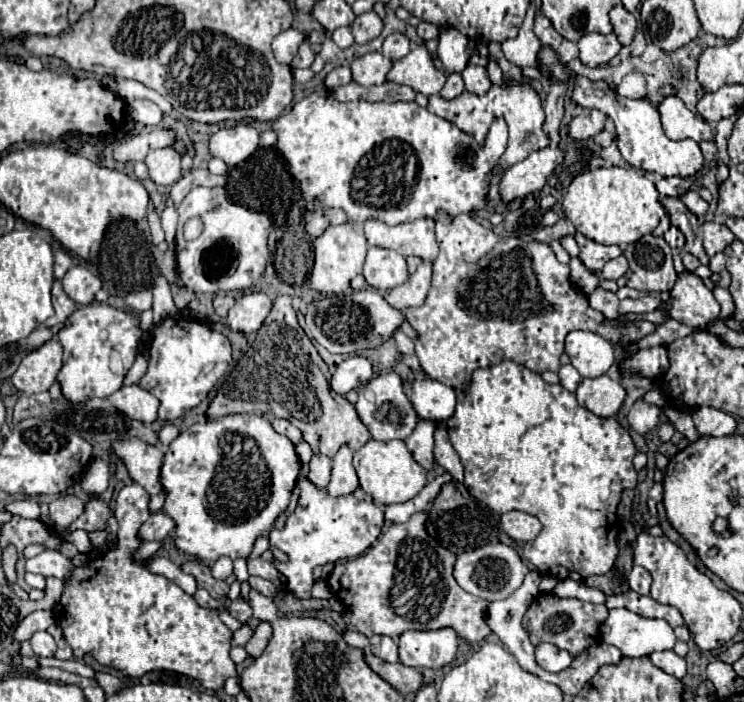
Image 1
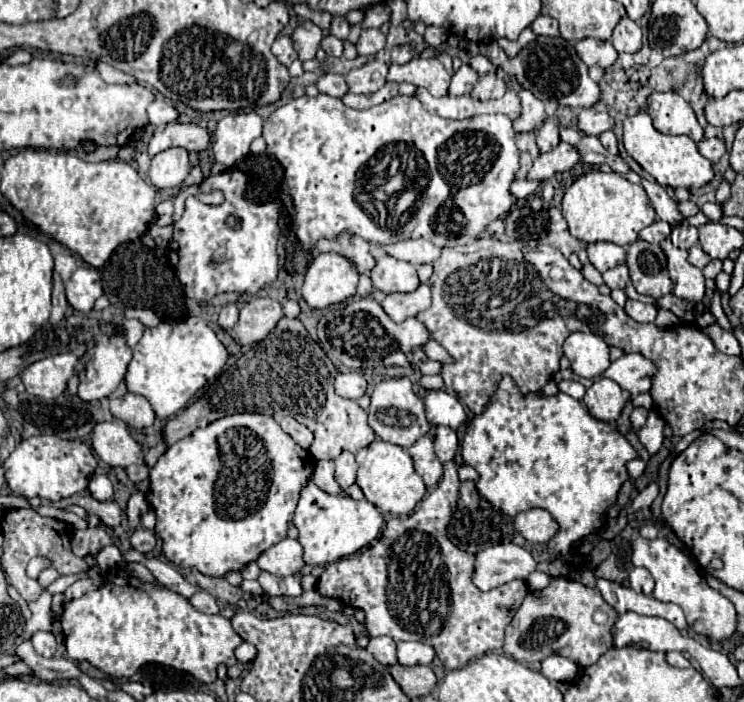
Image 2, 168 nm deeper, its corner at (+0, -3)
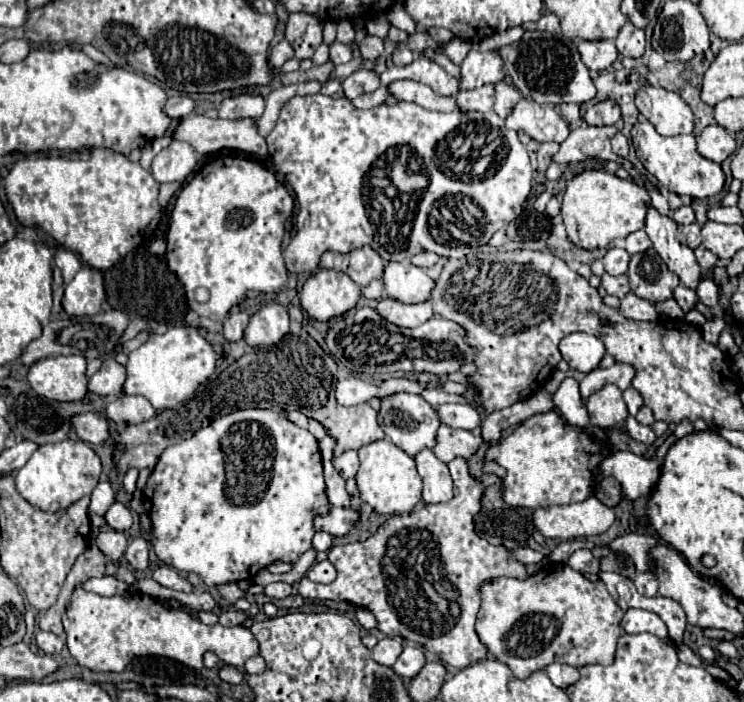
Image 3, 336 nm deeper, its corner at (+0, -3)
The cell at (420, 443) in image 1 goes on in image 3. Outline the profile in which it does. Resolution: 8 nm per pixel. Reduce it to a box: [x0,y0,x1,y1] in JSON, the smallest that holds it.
[416,449,452,503]

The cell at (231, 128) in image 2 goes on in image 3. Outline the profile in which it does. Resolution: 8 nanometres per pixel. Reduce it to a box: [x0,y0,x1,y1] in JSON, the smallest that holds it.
[220,93,264,119]

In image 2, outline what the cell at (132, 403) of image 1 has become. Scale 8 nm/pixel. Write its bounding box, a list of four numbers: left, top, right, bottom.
[110,393,156,429]

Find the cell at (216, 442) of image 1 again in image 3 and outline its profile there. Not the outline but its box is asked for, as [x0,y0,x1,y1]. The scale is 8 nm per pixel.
[144,409,330,585]

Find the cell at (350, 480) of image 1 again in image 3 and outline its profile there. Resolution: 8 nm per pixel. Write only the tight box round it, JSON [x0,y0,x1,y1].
[334,451,358,479]

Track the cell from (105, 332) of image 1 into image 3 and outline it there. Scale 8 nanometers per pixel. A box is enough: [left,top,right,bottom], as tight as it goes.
[88,359,126,395]

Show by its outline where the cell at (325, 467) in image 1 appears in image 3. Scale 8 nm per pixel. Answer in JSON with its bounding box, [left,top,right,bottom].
[324,463,350,507]

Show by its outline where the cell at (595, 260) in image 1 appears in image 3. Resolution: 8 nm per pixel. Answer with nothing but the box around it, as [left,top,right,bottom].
[602,247,630,275]

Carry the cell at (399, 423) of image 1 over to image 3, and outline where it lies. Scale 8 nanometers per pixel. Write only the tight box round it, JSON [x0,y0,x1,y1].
[378,393,442,457]

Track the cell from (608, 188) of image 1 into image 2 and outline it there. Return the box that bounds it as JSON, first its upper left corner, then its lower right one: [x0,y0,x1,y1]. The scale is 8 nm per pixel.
[562,171,656,247]

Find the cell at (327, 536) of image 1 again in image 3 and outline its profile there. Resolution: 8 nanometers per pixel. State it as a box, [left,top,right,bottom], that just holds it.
[314,507,358,537]

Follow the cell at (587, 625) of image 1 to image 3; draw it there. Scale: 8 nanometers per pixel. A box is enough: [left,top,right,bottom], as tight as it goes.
[476,563,624,679]

